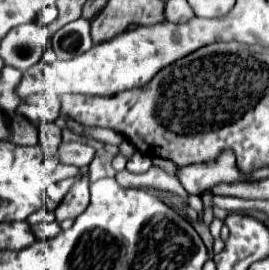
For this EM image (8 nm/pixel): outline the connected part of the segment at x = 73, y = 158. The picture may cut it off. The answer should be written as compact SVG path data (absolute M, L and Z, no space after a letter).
M69 142L69 144L61 144L57 150L57 158L63 164L71 164L77 168L87 166L95 156L95 150L83 142Z

